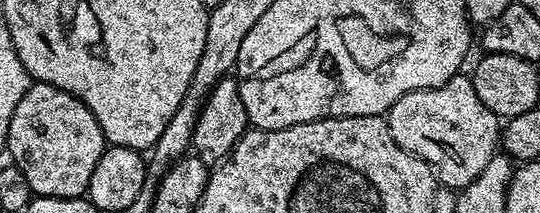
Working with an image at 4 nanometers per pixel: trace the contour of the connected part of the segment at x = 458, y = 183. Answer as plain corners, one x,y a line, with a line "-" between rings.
465,74
451,77
438,88
415,90
411,94
403,94
403,98
399,98
399,102
395,102
389,108
387,119
391,138
395,138
395,142
403,150
427,162
437,173
439,182
447,188
460,190
475,182
483,166
487,166
487,162
491,162
491,158
499,152
499,137
503,131
499,118
494,112
487,110
483,102
479,102
479,94
475,94
473,81

